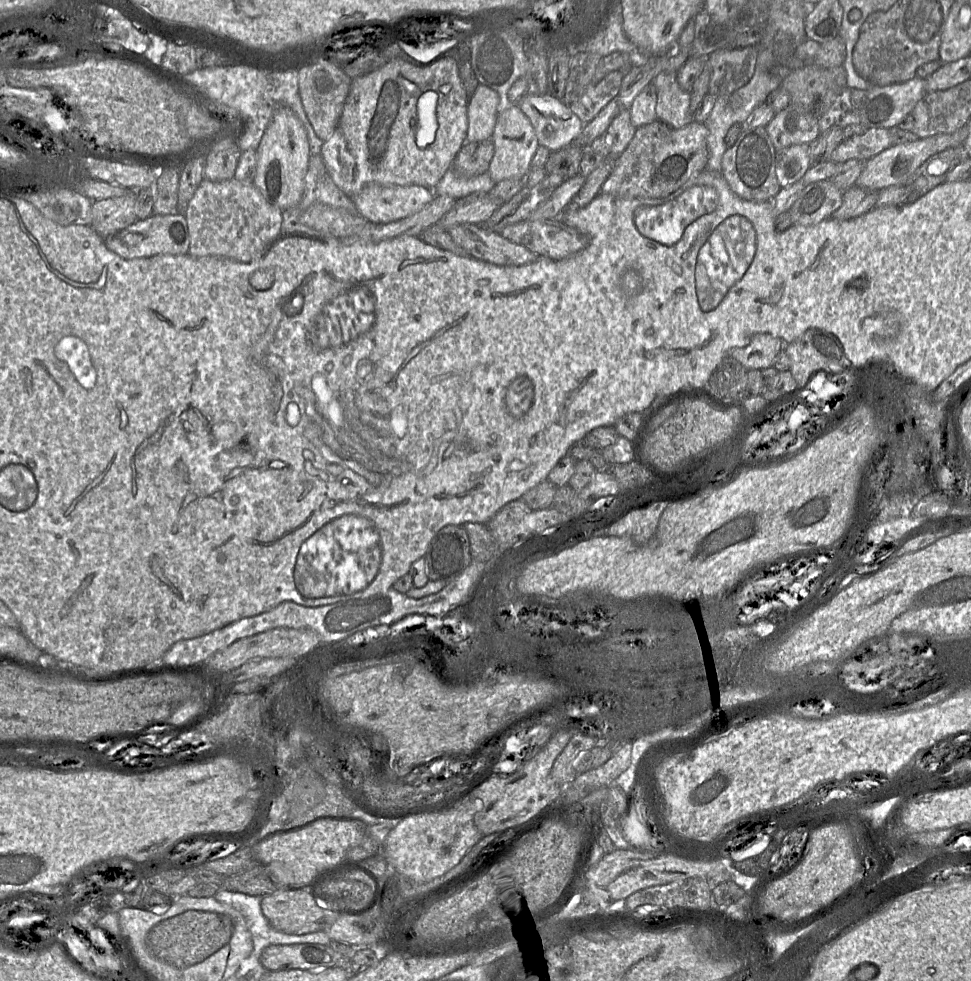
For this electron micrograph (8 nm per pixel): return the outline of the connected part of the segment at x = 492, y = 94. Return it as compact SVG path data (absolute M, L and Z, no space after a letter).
M478 85L468 102L466 142L492 139L499 115L499 94L486 85Z

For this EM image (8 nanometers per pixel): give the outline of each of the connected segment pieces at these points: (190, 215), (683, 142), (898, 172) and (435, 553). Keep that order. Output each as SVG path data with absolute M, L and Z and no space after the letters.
M233 178L222 182L204 179L190 200L184 216L192 257L217 256L240 262L258 259L282 235L282 211L269 203L253 183Z
M659 120L637 128L626 150L612 159L612 171L602 185L601 193L618 198L664 198L670 195L706 170L708 134L706 125L695 121L678 129Z
M938 134L907 144L895 144L865 161L855 185L870 191L880 191L896 185L911 176L930 157L948 148L951 148L951 134Z
M447 525L433 538L424 556L429 580L450 582L472 562L469 538L462 525Z

